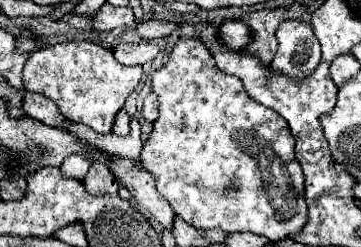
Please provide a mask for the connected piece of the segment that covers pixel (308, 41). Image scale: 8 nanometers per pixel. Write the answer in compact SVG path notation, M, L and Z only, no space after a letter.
M283 21L277 29L277 41L279 49L271 63L273 69L293 79L303 79L319 65L321 49L309 23Z

